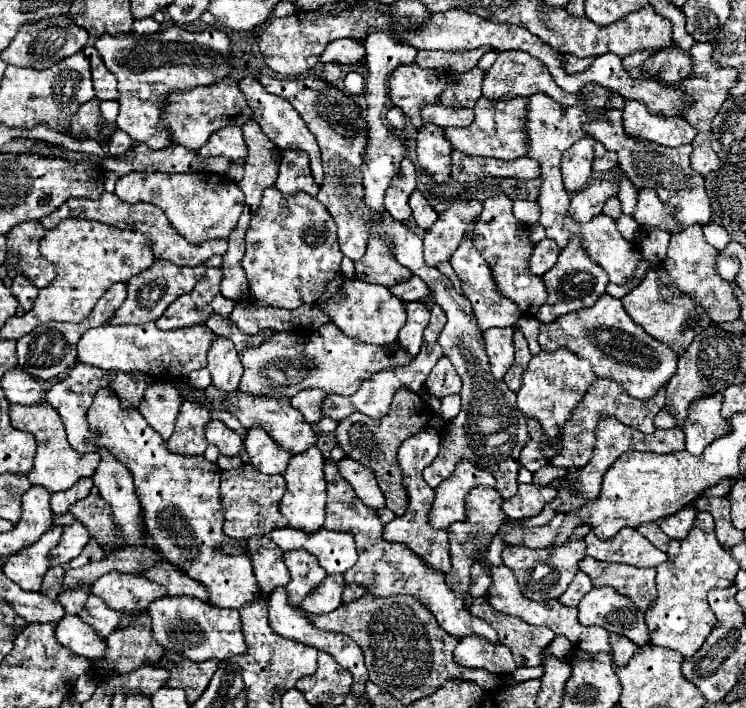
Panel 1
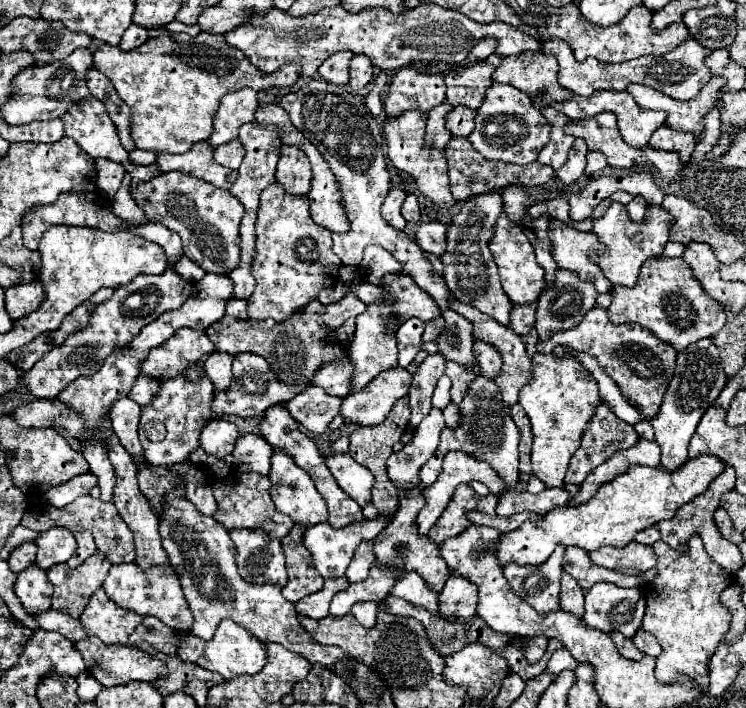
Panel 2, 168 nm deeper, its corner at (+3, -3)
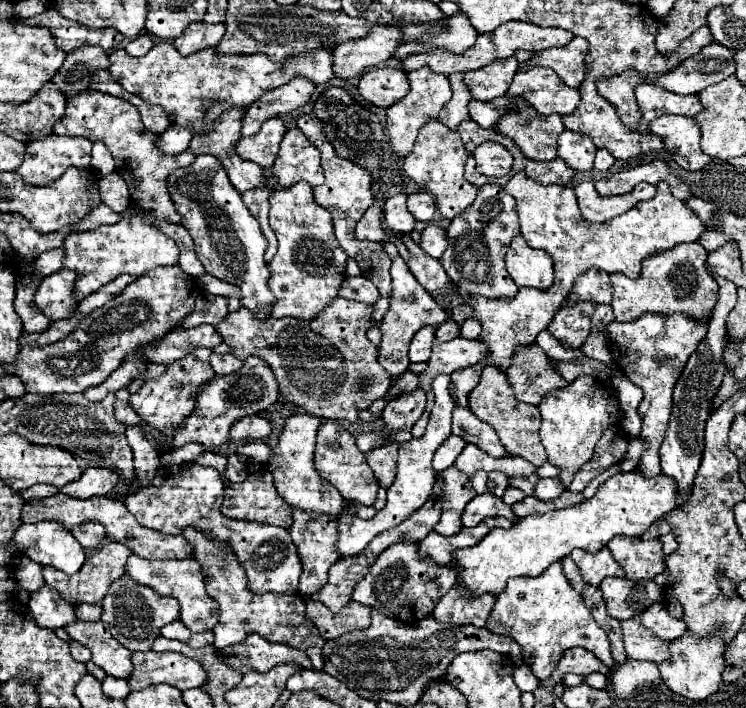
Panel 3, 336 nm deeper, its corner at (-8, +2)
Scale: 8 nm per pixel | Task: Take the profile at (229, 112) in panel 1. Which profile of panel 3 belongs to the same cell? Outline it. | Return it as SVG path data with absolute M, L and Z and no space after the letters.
M294 77L290 83L266 91L258 101L254 101L244 119L242 119L242 135L250 137L256 135L266 119L288 115L294 109L308 103L308 99L314 95L316 85L308 81L306 77Z

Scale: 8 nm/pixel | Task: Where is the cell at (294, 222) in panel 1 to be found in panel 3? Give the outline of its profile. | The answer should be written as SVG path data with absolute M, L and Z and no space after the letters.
M296 183L288 189L276 189L270 195L270 227L278 237L278 251L270 261L270 291L276 295L272 317L296 317L314 319L320 309L328 307L336 297L344 281L348 255L340 249L330 213L316 205L312 187L308 183Z

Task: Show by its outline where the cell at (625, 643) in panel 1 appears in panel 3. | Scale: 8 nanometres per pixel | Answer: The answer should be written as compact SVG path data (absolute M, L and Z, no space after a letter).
M636 617L626 619L622 623L622 631L624 631L624 649L626 649L628 659L662 663L670 657L668 641L656 637L648 629L644 629Z

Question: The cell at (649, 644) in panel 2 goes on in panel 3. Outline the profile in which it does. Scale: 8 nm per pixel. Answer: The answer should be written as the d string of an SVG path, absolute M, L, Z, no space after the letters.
M658 601L656 605L650 605L644 613L638 615L638 619L640 619L640 623L644 627L652 629L664 641L680 639L680 635L686 631L686 623L684 621L670 617L666 601Z

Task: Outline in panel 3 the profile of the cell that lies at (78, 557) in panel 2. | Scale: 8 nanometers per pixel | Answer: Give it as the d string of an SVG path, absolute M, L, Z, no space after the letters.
M86 521L84 525L78 525L76 529L72 529L72 535L76 537L76 541L80 541L86 553L94 553L106 541L104 527L98 521Z

